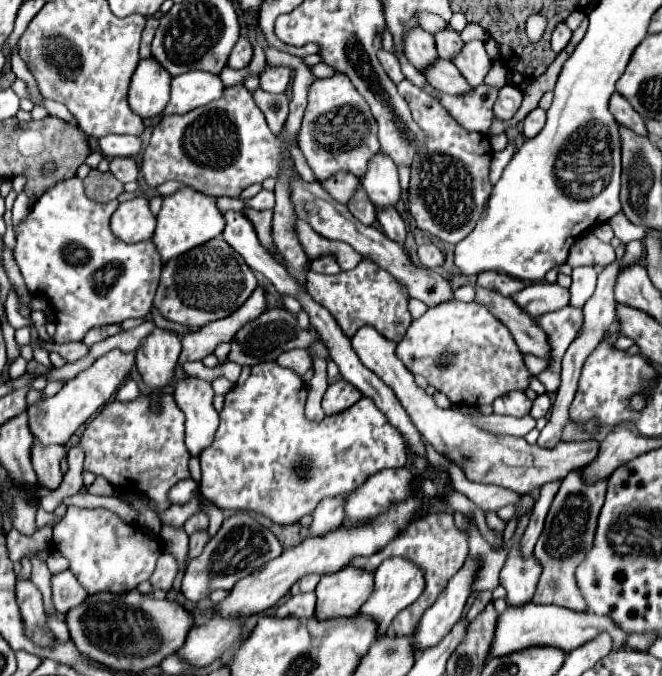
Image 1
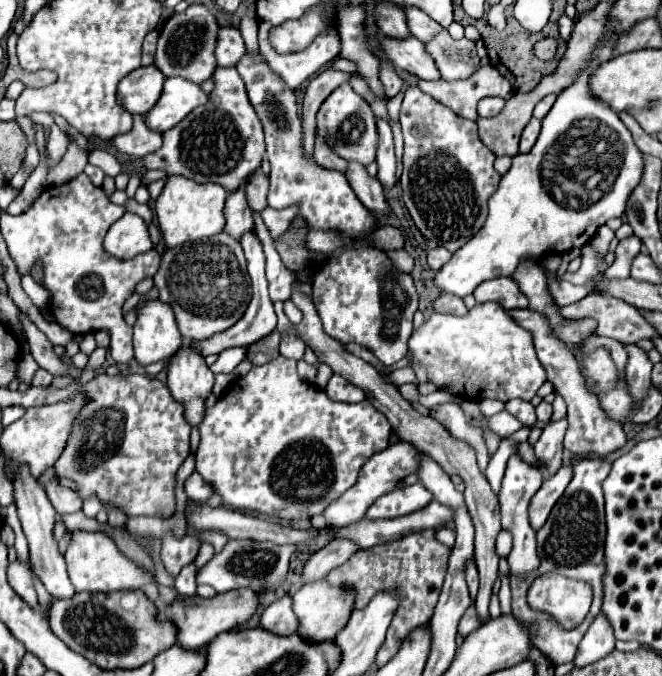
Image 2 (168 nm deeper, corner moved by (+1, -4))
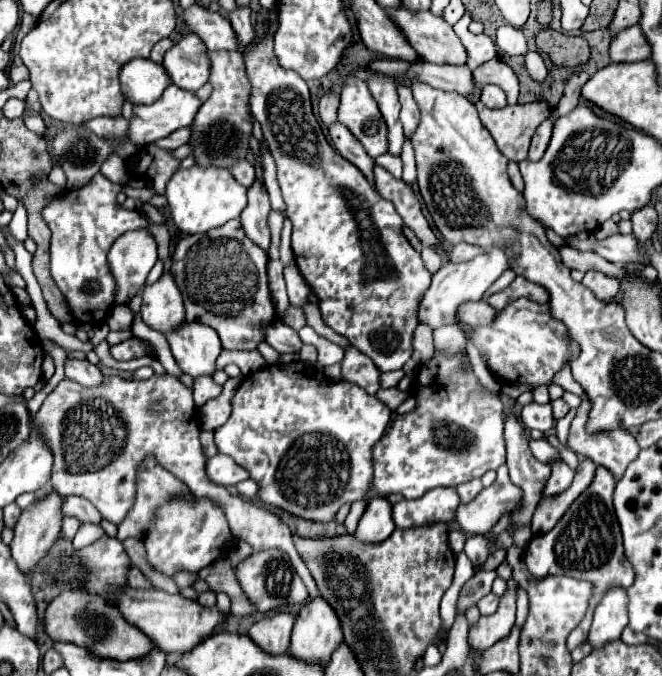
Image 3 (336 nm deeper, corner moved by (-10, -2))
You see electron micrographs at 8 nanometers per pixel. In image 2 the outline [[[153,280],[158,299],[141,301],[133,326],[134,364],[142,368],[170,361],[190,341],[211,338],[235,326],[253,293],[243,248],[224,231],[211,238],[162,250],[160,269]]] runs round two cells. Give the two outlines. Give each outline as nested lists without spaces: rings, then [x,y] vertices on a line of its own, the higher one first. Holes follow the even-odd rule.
[[[224,231],[211,238],[186,242],[183,245],[162,250],[160,269],[153,280],[153,285],[158,288],[158,300],[172,307],[184,344],[192,340],[211,338],[214,334],[235,326],[236,322],[242,318],[253,293],[243,248],[239,242],[229,237]]]
[[[142,300],[133,326],[133,359],[142,368],[170,361],[184,347],[172,307],[160,300]]]

